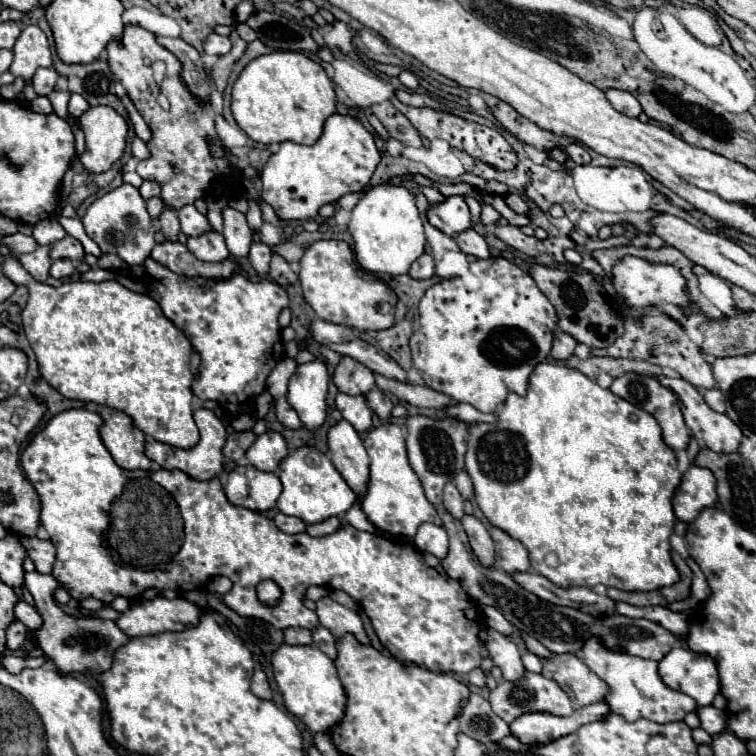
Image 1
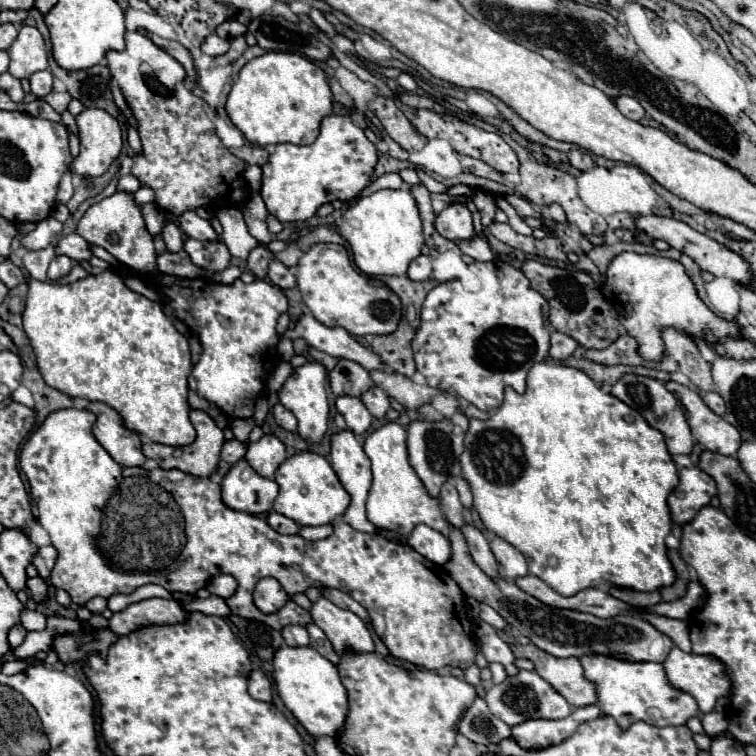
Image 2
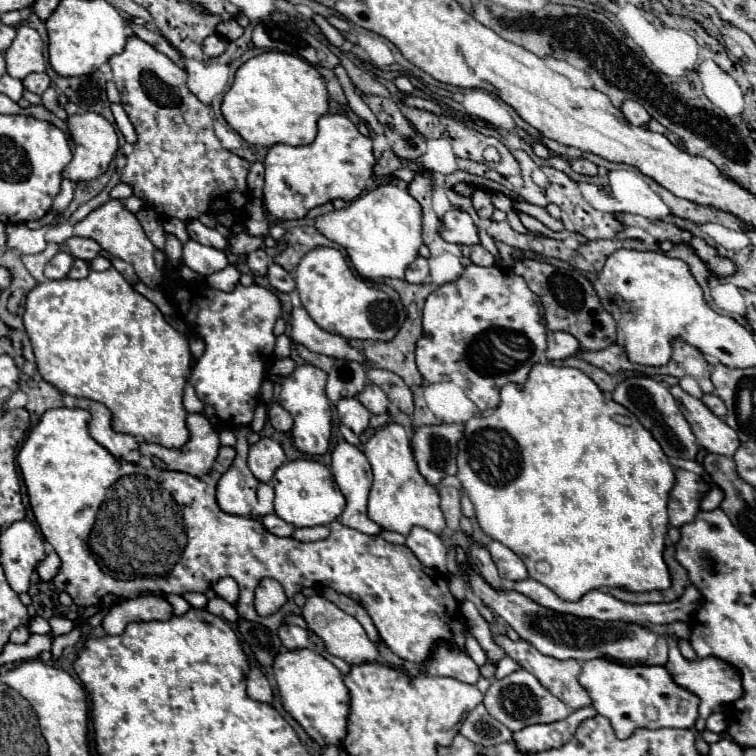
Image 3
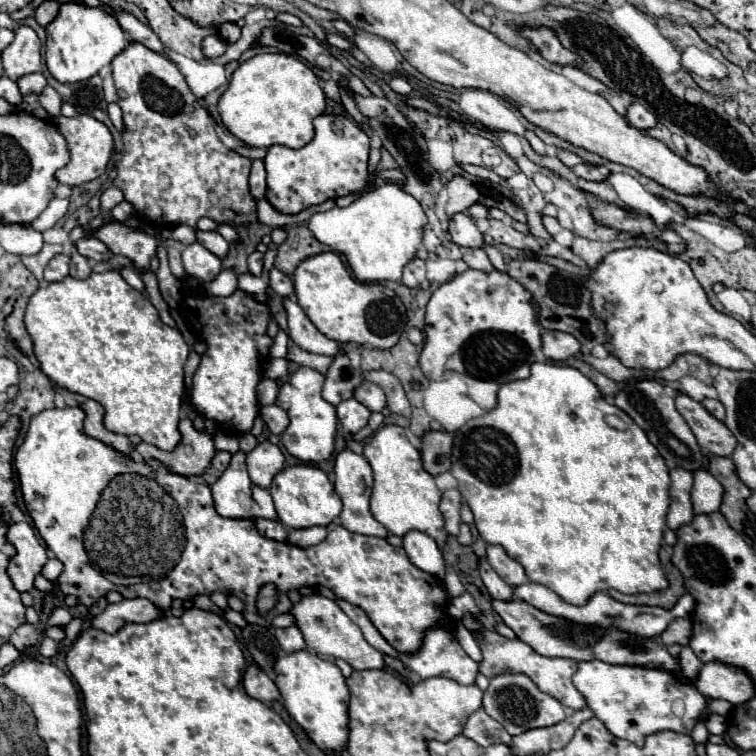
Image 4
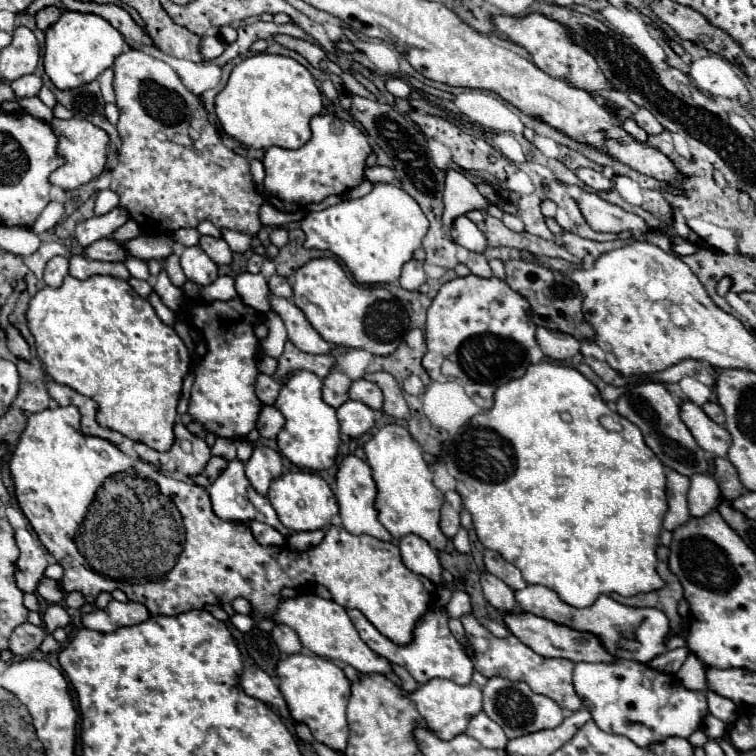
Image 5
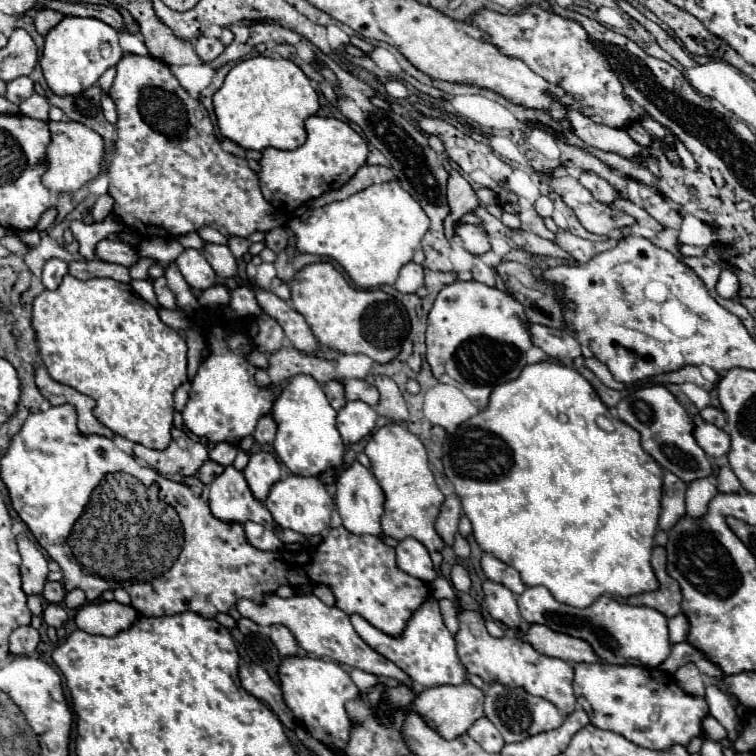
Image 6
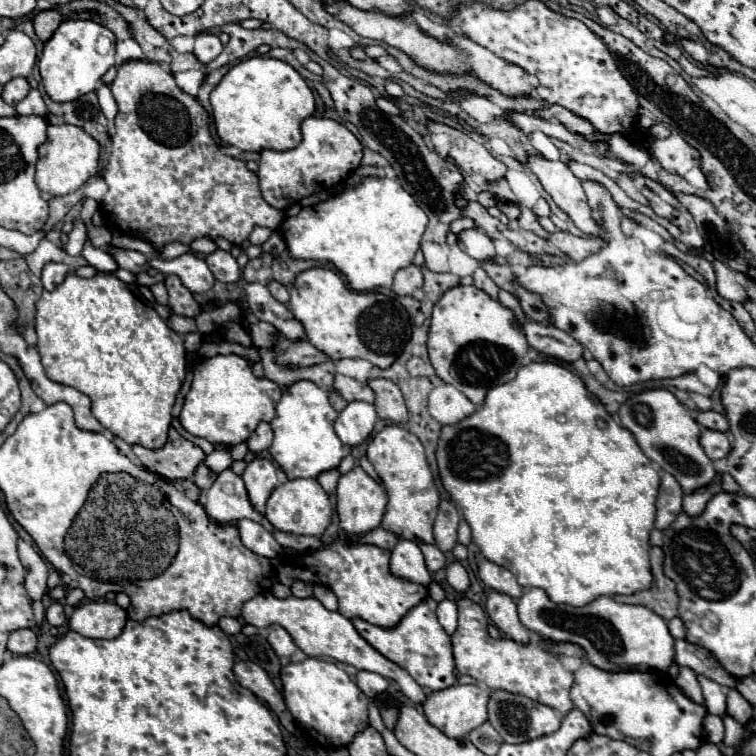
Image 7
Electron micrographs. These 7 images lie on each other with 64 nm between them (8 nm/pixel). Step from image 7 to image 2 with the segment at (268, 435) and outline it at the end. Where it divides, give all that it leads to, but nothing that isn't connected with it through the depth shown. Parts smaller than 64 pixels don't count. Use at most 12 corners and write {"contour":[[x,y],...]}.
{"contour":[[282,404],[274,406],[274,418],[282,428],[296,432],[296,416]]}

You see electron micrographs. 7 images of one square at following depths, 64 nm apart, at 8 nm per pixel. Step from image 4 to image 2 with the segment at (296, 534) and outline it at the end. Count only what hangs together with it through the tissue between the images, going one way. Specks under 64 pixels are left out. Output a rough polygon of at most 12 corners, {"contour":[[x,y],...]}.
{"contour":[[332,524],[306,528],[298,534],[306,540],[322,540],[334,530]]}

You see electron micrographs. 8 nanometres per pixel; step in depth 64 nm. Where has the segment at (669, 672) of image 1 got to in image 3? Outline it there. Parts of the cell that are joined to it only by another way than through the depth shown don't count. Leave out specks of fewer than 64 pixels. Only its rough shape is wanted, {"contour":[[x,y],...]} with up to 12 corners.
{"contour":[[670,646],[666,670],[700,698],[696,730],[742,696],[738,672],[718,658],[688,660]]}

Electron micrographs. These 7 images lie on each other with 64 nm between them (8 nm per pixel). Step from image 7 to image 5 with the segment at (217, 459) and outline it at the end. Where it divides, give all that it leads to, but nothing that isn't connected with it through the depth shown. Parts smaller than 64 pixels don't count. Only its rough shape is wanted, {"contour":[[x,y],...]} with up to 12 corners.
{"contour":[[216,438],[212,454],[236,458],[234,440]]}

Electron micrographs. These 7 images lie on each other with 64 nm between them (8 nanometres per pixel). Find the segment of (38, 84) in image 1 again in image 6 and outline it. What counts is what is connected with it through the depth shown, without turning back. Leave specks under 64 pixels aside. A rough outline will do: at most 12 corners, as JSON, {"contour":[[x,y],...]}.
{"contour":[[20,76],[8,82],[6,98],[14,104],[34,94],[34,80]]}

